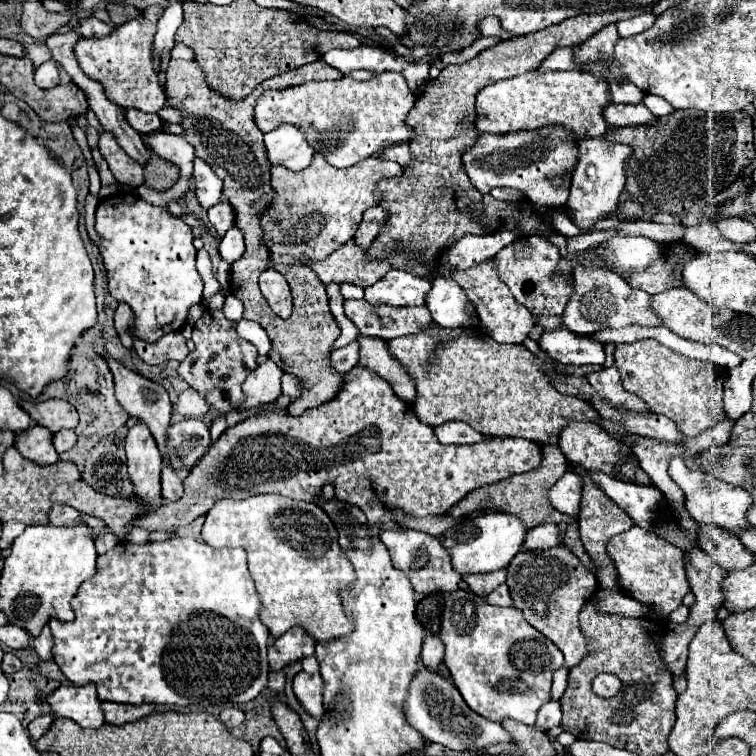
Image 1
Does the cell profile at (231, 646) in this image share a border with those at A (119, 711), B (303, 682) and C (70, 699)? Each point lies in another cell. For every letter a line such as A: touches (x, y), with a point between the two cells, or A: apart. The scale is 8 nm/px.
A: touches (127, 703)
B: apart
C: touches (95, 688)

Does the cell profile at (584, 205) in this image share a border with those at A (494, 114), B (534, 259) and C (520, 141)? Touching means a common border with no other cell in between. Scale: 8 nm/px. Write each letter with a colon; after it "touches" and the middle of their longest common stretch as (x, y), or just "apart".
A: touches (591, 138)
B: apart
C: touches (576, 159)

